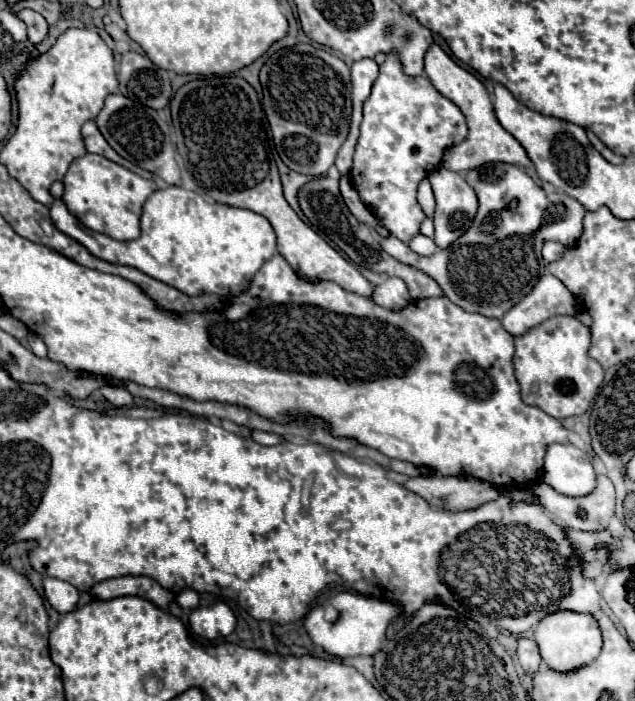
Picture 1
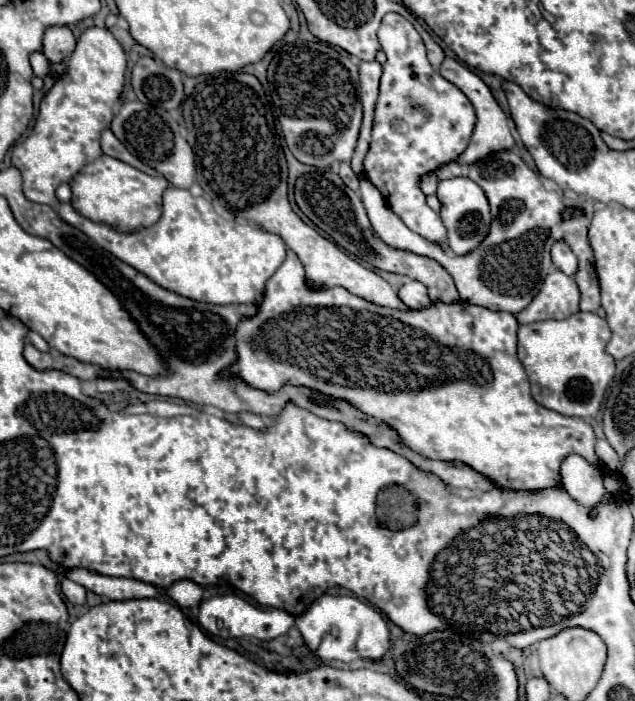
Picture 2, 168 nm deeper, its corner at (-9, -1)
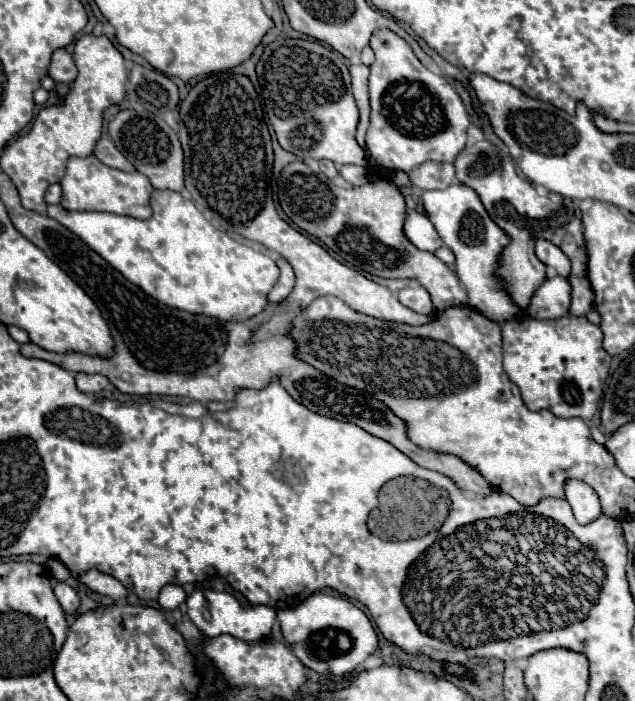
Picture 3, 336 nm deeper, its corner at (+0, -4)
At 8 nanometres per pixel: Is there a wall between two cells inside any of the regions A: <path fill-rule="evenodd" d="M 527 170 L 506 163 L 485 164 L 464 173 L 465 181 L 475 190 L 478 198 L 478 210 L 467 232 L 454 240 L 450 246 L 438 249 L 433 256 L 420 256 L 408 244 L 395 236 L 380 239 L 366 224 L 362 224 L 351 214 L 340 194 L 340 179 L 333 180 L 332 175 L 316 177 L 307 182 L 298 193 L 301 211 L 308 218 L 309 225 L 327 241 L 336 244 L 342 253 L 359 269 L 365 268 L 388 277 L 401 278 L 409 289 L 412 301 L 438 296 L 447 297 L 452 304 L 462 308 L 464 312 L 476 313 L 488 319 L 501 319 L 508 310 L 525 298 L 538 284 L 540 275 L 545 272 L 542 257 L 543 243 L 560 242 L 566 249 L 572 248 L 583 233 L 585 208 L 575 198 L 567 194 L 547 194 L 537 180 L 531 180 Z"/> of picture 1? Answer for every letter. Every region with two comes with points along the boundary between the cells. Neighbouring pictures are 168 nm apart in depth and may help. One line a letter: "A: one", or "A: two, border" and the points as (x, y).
A: two, border (380, 239), (379, 243), (386, 251), (400, 262), (426, 273), (444, 294)

